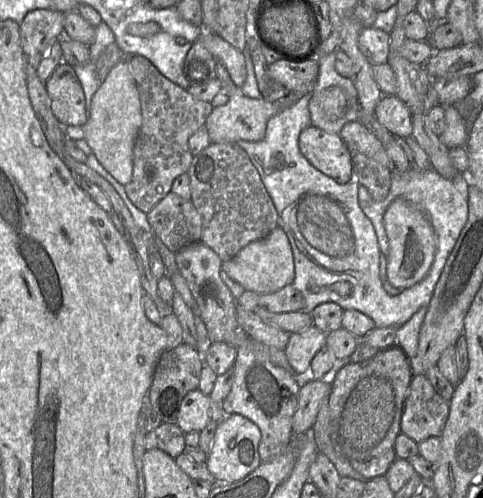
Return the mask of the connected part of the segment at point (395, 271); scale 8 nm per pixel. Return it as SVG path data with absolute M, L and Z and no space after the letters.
M402 198L390 203L383 220L389 242L387 280L398 289L410 288L422 281L431 268L437 248L434 229L421 209Z

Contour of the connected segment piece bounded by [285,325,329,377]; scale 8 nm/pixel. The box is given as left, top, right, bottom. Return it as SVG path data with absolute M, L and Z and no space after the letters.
M314 325L303 332L290 334L285 354L296 376L308 375L313 357L326 345L327 334Z

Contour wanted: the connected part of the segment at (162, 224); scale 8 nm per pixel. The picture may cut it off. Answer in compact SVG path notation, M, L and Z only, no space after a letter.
M169 192L147 214L152 234L174 254L201 241L202 220L191 201Z

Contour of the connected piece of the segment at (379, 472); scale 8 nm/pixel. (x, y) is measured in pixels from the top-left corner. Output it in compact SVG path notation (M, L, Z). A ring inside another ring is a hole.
M396 344L368 360L345 362L331 375L331 390L311 429L319 453L328 457L341 478L367 482L384 476L397 459L394 444L412 377L410 358Z

